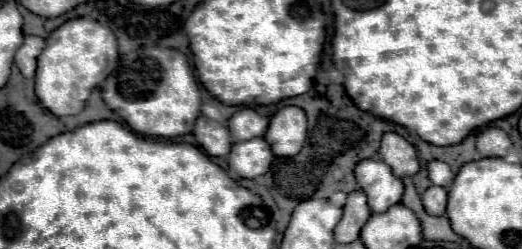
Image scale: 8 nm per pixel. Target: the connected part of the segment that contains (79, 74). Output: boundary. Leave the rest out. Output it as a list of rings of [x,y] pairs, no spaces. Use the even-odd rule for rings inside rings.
[[[73,18],[53,30],[47,38],[43,50],[43,60],[39,54],[39,66],[35,76],[35,94],[43,108],[55,116],[79,114],[85,108],[85,100],[91,90],[111,74],[117,66],[117,38],[107,26],[101,26],[91,18]]]

